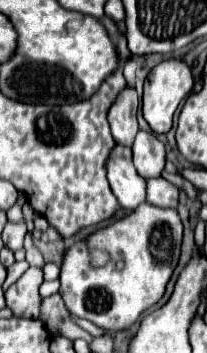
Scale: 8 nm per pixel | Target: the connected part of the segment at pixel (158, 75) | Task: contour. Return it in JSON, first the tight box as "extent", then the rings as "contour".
{"extent":[143,58,191,134],"contour":[[[179,58],[163,60],[149,72],[143,86],[143,118],[153,132],[165,134],[171,130],[173,114],[191,88],[191,68]]]}

